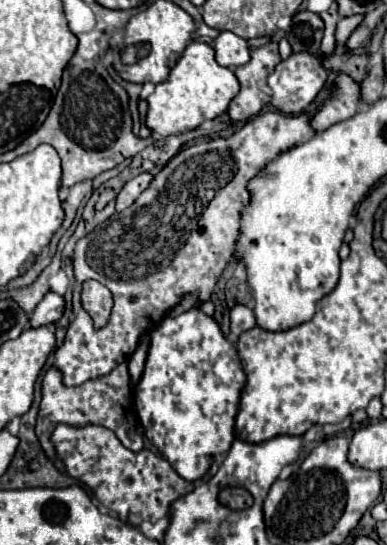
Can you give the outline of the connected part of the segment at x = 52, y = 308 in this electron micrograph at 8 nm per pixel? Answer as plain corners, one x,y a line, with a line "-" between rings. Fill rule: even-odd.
47,292
45,298
37,304
29,324
31,326
49,326
49,324
55,324
63,316
63,310
65,310
63,298
53,294
53,292

